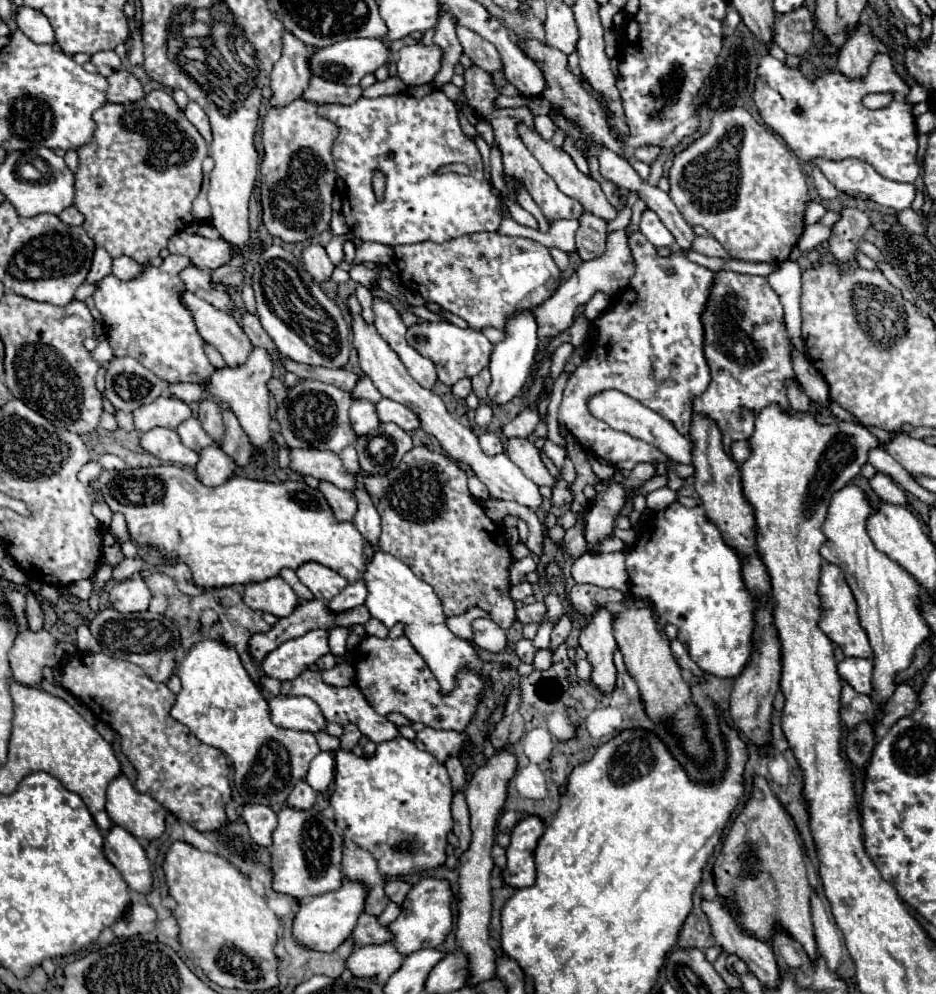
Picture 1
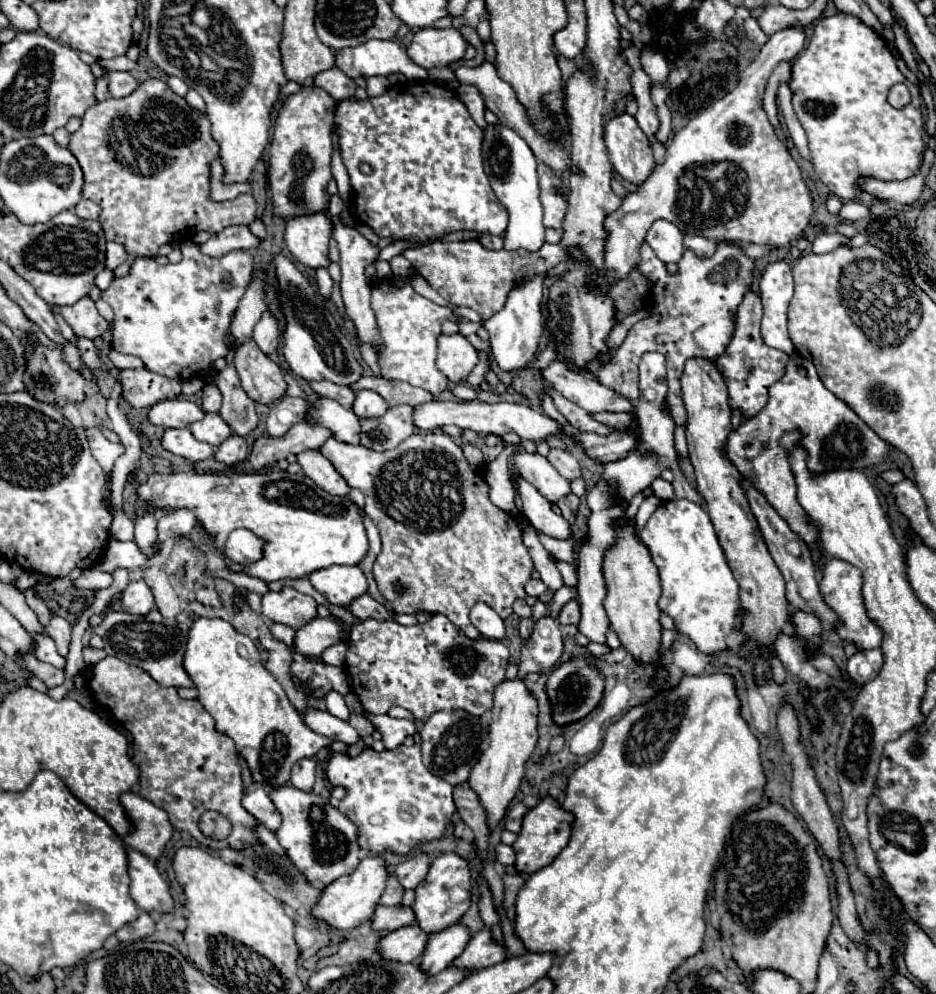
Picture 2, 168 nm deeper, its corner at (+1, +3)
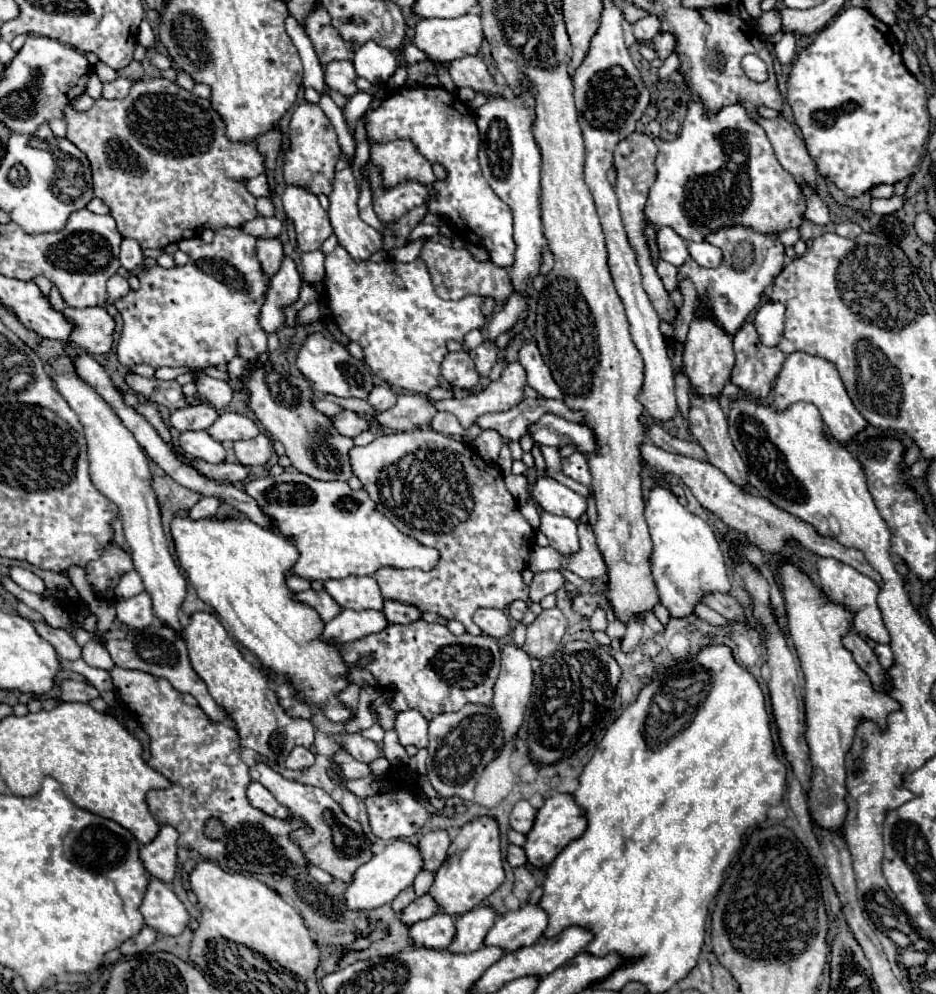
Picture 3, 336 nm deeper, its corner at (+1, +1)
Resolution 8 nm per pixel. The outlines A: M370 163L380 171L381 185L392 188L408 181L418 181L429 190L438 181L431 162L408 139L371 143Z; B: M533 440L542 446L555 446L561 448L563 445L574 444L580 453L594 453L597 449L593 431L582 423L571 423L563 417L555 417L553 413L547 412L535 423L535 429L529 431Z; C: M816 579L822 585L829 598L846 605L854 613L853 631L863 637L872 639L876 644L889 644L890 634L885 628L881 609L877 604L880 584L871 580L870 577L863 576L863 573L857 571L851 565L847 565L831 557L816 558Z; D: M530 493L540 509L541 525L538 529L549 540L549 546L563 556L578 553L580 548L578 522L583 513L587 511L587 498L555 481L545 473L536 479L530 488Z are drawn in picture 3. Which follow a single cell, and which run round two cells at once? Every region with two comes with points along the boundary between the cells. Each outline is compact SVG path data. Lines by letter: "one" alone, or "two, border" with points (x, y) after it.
A: one
B: one
C: one
D: two, border (540, 510), (567, 516), (577, 522)

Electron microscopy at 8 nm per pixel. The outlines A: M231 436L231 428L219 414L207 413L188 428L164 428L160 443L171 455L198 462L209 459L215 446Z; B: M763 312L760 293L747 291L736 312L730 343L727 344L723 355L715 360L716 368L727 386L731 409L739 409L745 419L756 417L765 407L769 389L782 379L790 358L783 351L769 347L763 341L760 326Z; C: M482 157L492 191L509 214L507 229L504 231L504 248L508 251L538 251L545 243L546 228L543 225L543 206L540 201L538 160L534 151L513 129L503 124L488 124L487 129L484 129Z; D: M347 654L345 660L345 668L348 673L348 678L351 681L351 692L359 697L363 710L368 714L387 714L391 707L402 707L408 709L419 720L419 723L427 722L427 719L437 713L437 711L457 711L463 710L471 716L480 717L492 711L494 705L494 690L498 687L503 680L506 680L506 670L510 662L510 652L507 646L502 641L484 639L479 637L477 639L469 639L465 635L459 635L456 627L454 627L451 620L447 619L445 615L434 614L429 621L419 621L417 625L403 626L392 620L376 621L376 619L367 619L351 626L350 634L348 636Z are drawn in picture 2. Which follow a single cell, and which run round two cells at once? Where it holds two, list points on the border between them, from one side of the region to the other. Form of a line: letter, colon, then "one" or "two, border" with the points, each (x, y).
A: two, border (188, 427), (188, 430), (198, 440), (208, 442), (214, 447)
B: one
C: one
D: one

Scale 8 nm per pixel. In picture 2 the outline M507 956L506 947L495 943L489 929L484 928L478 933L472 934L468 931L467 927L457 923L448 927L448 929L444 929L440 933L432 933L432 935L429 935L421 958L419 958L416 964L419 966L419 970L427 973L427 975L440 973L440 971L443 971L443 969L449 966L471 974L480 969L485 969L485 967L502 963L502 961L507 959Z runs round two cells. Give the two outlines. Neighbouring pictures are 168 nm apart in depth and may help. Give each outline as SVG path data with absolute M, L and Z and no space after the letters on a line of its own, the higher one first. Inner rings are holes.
M457 923L440 933L432 933L427 938L427 944L421 958L416 964L419 970L427 975L435 975L451 966L452 961L465 950L472 933L467 927Z
M484 928L478 933L472 934L465 950L452 961L451 966L471 974L485 969L485 967L502 963L507 956L506 947L495 943L491 931Z

